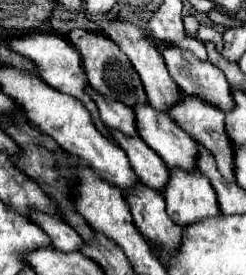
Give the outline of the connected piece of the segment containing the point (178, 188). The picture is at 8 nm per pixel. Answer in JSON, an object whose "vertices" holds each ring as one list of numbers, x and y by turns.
{"vertices":[[170,170,170,180,162,194,166,200,166,212,178,226,220,214,216,192,202,174]]}

